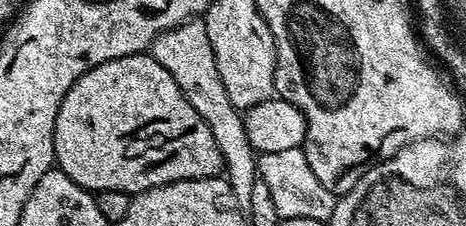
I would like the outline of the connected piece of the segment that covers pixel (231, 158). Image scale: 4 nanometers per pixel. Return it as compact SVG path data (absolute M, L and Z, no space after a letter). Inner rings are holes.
M201 18L190 19L173 27L171 31L163 31L148 48L149 54L168 73L172 73L172 81L180 85L180 93L200 113L200 117L212 129L212 137L216 137L216 145L220 145L224 178L229 183L239 207L249 208L252 201L252 185L258 177L258 155L248 141L248 133L244 129L243 112L232 105L228 97L228 89L224 89L224 81L220 81L220 72L216 69L216 53L212 53L212 41L208 41L208 29Z

